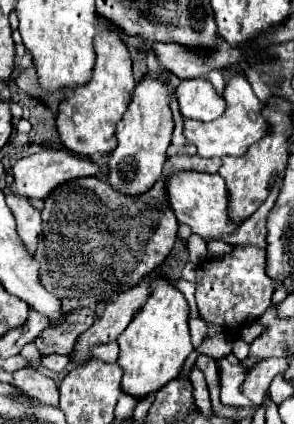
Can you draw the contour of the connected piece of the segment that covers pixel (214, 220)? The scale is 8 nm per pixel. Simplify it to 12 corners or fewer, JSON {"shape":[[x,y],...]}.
{"shape":[[172,172],[176,220],[204,240],[238,228],[220,174]]}

